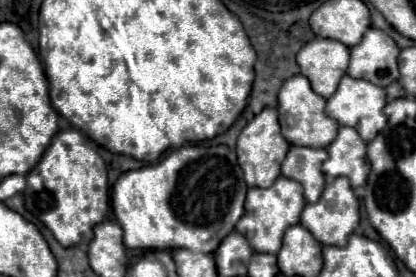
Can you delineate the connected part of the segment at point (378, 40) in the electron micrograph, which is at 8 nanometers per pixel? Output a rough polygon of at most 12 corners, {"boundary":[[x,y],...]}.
{"boundary":[[370,27],[350,49],[348,75],[388,87],[400,49]]}

